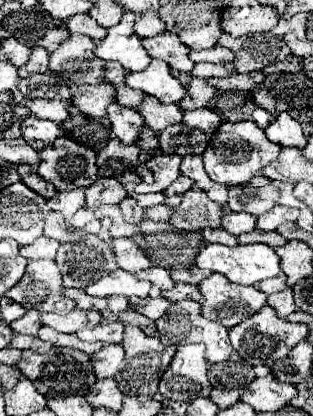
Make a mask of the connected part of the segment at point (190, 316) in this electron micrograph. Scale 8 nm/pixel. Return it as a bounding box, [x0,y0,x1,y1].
[157,300,233,364]

